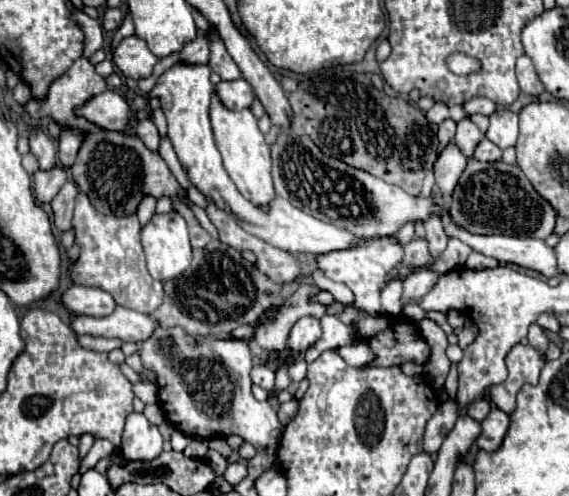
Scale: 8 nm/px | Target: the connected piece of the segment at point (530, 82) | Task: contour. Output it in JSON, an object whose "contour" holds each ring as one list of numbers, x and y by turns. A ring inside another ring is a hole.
{"contour":[[521,55,517,59,515,69,517,69,517,79,519,79,521,91,525,91,529,95,539,95,539,93,545,91,543,83,537,77,537,71,535,71,535,67,533,67,533,63,531,63,531,59,527,55]]}

